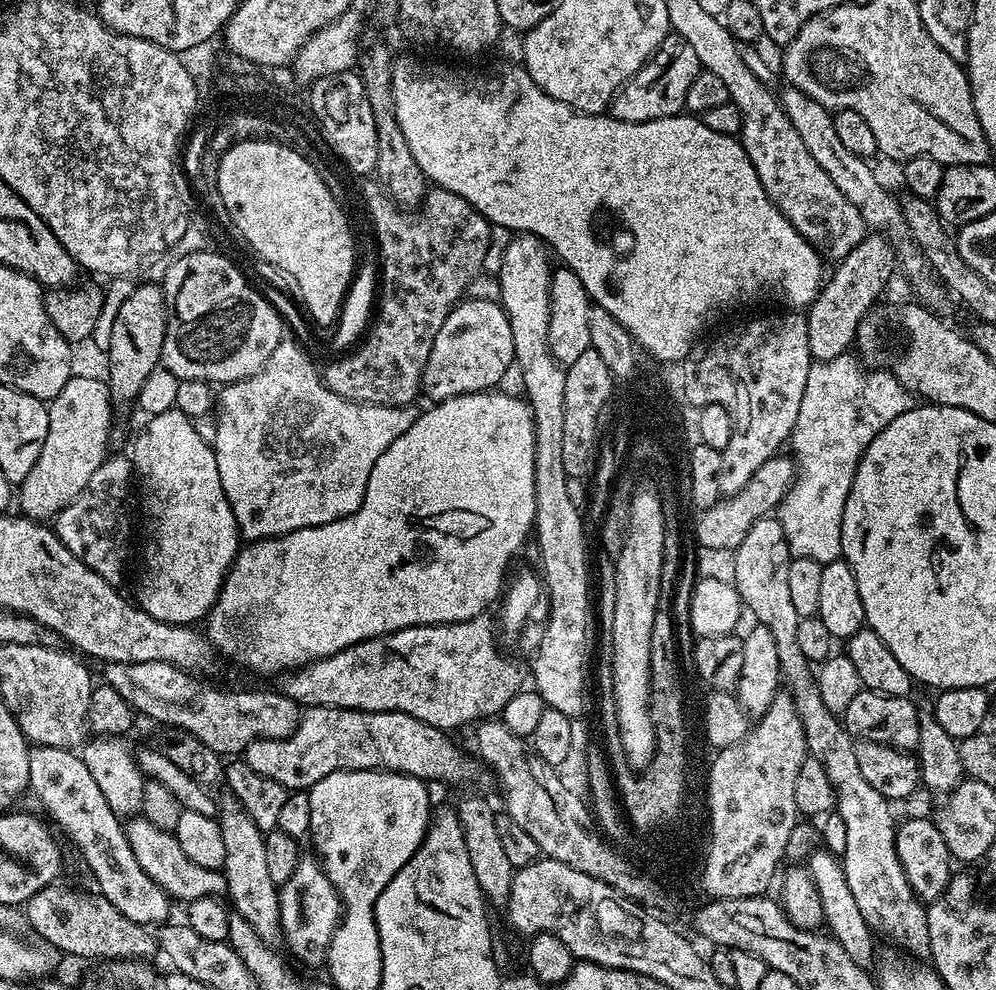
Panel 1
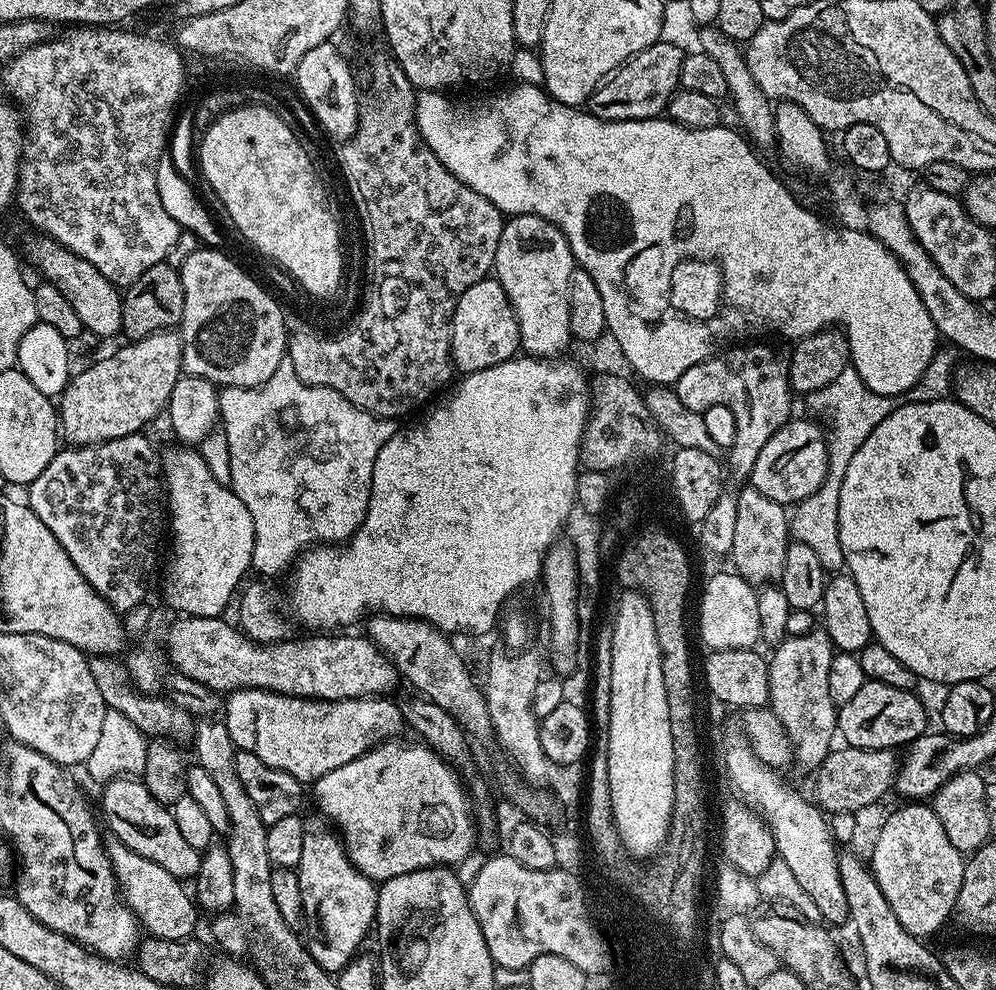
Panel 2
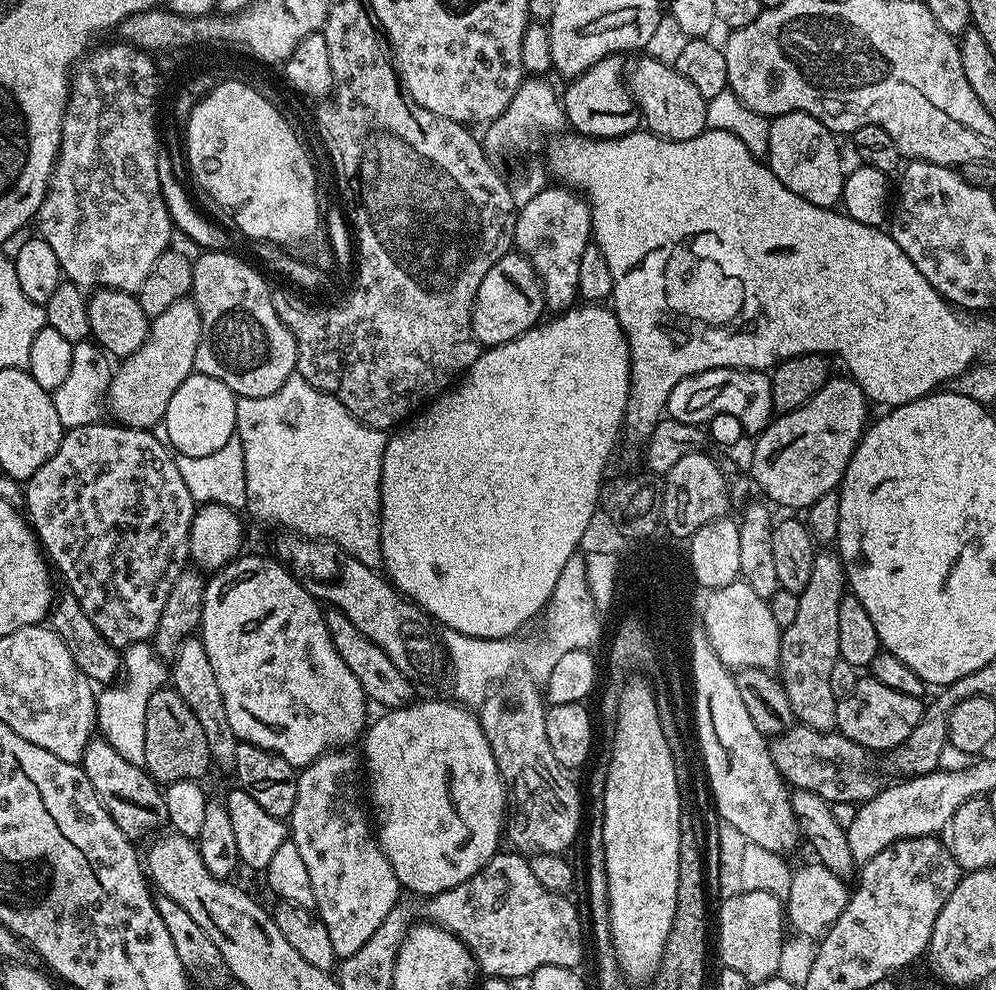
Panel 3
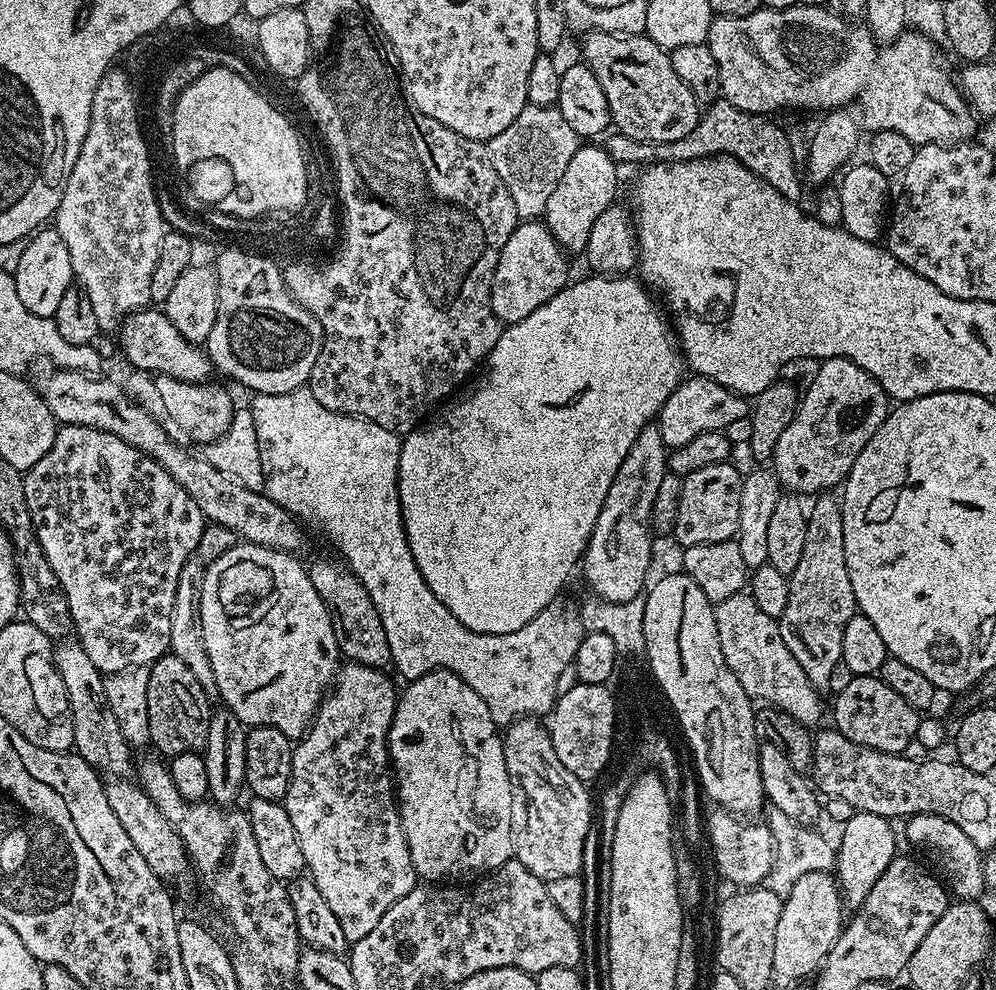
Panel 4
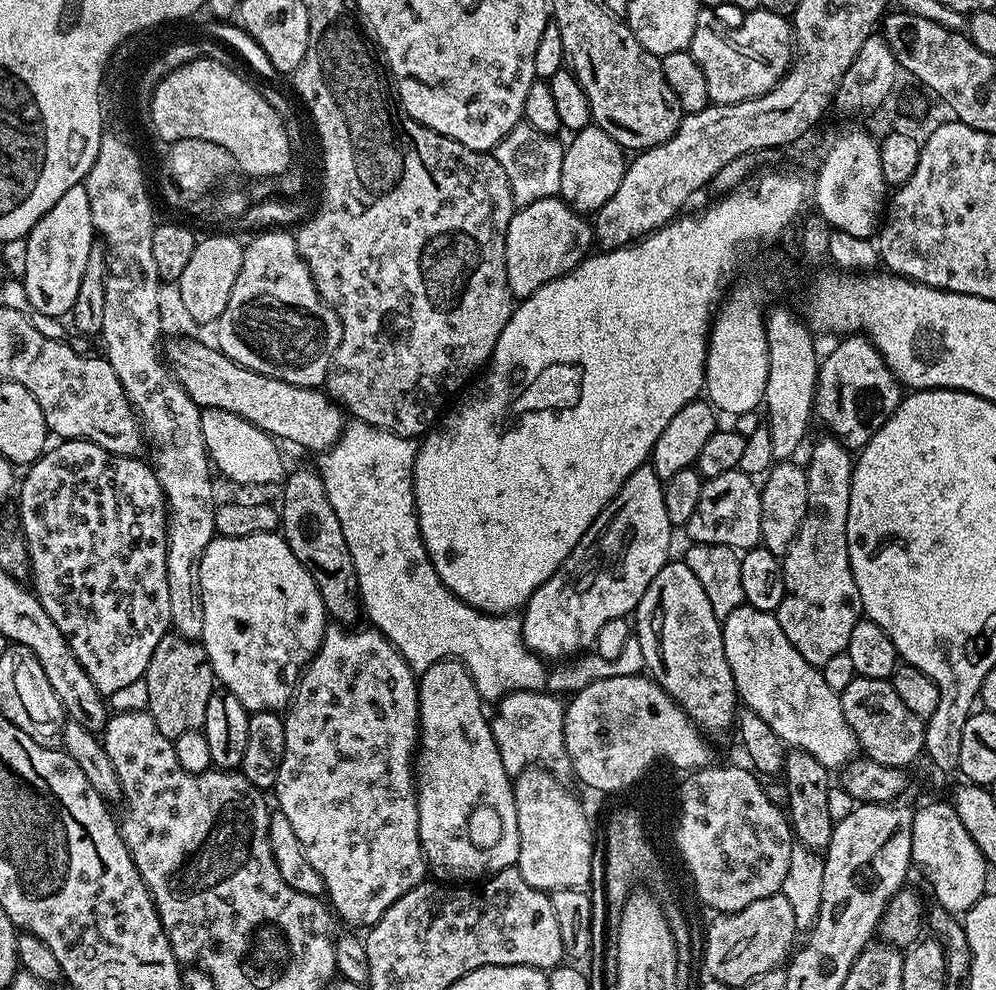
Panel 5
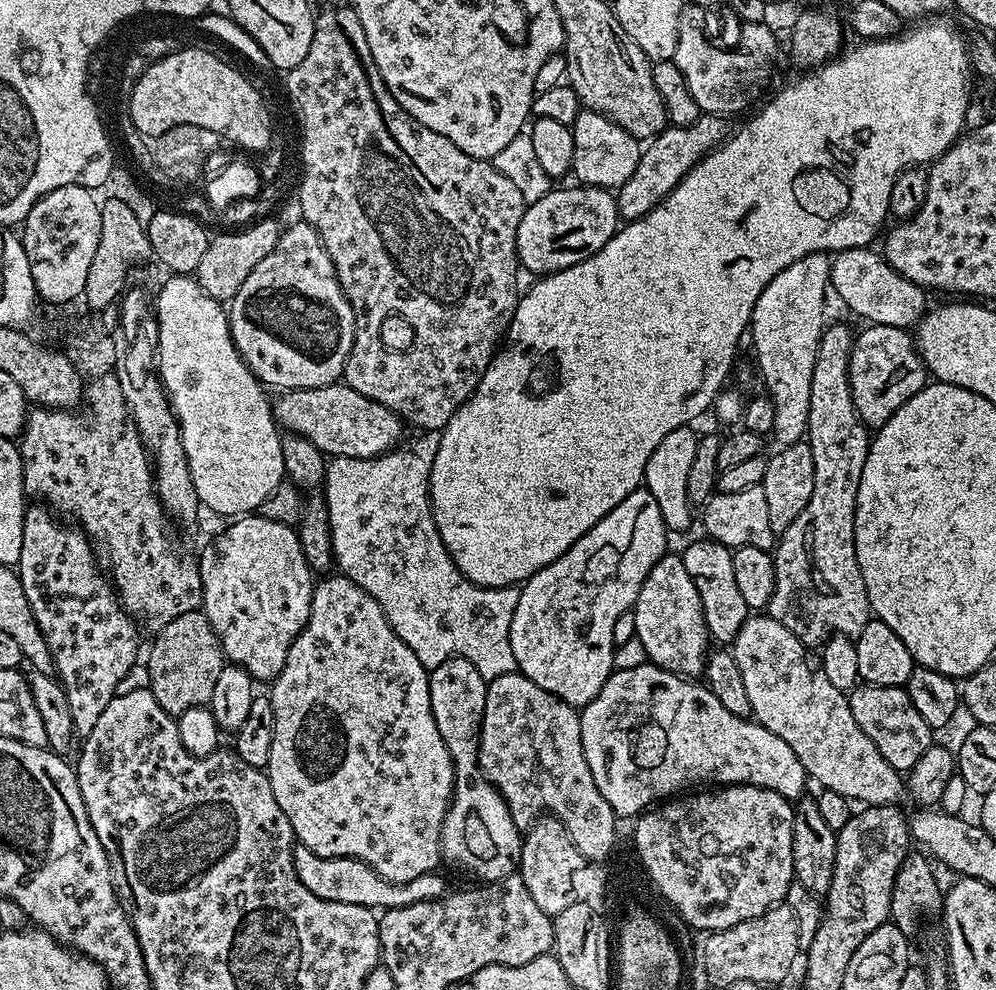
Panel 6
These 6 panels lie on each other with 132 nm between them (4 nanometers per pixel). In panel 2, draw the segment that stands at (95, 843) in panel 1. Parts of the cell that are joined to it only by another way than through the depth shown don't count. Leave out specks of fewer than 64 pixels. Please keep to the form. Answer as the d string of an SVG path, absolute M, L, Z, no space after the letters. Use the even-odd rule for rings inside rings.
M112 838L107 841L108 857L112 863L112 869L116 875L116 884L120 888L120 899L126 902L126 906L135 914L136 919L140 922L140 927L149 937L158 939L187 940L193 935L192 932L196 928L196 912L197 905L194 903L193 897L188 892L185 885L174 874L170 874L170 870L162 870L162 866L158 866L158 862L150 862L146 858L142 858L142 854L134 854L134 850L130 850L130 846L126 846L121 840Z

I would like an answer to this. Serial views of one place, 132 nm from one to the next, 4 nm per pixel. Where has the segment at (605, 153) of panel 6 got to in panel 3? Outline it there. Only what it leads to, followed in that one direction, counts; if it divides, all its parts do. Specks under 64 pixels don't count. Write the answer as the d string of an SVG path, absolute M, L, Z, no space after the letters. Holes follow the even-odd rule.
M545 186L530 202L519 205L514 248L534 266L544 287L544 303L552 314L567 312L578 300L578 266L582 250L592 240L592 206L567 186Z

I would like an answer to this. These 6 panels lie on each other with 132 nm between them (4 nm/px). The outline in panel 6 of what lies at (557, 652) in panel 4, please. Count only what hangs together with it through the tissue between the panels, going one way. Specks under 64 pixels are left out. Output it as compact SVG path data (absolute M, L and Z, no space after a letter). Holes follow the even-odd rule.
M424 432L407 440L381 456L338 456L327 465L322 495L328 505L335 567L348 576L350 582L362 586L362 590L382 606L382 614L386 614L386 622L390 622L394 634L414 650L424 668L431 670L454 656L460 656L473 664L486 682L517 671L514 650L510 650L510 622L514 618L514 606L518 606L520 588L478 586L458 570L438 534L428 493L440 432Z

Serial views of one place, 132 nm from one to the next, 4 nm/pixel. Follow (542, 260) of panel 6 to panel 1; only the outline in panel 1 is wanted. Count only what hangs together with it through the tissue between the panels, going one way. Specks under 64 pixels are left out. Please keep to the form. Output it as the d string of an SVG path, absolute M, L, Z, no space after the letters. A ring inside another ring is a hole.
M464 298L457 303L451 314L442 322L442 330L438 330L438 338L434 338L434 346L430 350L430 358L426 362L426 370L420 379L423 395L429 396L429 401L439 402L449 400L462 394L471 392L487 392L495 389L496 384L513 367L516 355L514 354L514 334L510 334L510 322L506 318L504 309L495 299L468 300Z

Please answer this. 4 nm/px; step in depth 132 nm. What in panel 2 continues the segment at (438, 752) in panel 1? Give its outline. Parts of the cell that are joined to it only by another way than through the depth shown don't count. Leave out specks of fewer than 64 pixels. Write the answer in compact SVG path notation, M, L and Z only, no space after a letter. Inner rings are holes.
M243 688L227 697L222 708L222 719L239 751L258 754L266 766L286 770L294 774L301 784L308 786L322 778L322 774L330 774L330 770L338 770L338 766L346 766L346 762L354 762L354 758L366 754L376 745L401 735L400 728L405 727L404 715L400 713L399 703L391 704L390 701L375 696L353 700L303 700L301 696L283 696L277 692Z

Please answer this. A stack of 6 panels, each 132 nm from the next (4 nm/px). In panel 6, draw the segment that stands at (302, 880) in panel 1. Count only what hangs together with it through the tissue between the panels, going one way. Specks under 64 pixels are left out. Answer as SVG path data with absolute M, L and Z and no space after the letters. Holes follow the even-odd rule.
M343 574L332 575L325 575L315 581L310 618L298 638L294 638L282 670L270 684L274 706L274 743L270 746L270 762L266 769L270 790L274 790L274 798L290 822L293 837L314 850L314 854L322 854L326 858L345 856L361 860L369 864L379 876L395 884L414 882L414 878L422 874L437 871L441 863L440 831L454 786L452 755L450 750L446 750L446 742L442 742L442 734L438 734L438 722L434 722L430 706L430 672L422 666L422 662L418 662L414 650L410 650L410 646L406 646L406 642L394 634L390 622L386 622L386 614L382 614L382 606L378 606L378 602L374 602L374 598L370 598L362 586L350 582L350 578Z

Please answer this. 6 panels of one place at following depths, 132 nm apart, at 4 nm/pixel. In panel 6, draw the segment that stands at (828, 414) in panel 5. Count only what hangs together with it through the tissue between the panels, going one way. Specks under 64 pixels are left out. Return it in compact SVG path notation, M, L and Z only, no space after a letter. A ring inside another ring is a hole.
M869 323L861 332L855 333L848 363L848 381L861 424L872 430L882 427L905 402L923 390L929 380L930 373L916 350L911 331Z

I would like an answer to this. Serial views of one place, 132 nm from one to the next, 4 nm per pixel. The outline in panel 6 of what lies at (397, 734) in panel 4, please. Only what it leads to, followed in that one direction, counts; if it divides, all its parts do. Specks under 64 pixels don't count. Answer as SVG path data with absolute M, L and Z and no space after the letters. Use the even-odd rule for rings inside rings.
M460 656L431 669L428 685L434 722L438 722L438 734L442 734L442 742L446 742L454 766L452 799L448 802L440 831L443 863L453 864L468 876L477 876L480 882L511 876L520 863L522 832L514 826L514 818L510 818L502 794L486 778L480 765L480 723L484 717L488 685L476 667Z

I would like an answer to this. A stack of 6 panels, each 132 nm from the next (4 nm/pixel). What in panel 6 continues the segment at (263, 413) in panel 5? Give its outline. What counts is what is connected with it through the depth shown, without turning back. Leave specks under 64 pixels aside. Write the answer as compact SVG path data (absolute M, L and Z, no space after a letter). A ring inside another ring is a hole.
M343 382L327 384L321 388L293 388L277 396L280 396L275 397L274 400L274 415L277 425L281 429L297 432L300 436L310 438L310 442L314 442L314 446L318 446L318 450L328 458L381 456L383 452L390 452L397 447L405 435L403 432L406 431L406 428L399 416L386 410L386 406L366 398L366 394L358 394L358 390L354 390L349 384Z

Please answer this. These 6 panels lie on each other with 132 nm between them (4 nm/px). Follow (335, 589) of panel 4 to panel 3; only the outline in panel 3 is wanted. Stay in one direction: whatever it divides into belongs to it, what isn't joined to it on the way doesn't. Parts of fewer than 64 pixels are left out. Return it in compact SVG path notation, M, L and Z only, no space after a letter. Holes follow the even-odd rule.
M329 607L324 612L324 624L328 627L334 650L338 650L342 662L350 666L350 674L358 678L365 697L373 705L381 704L381 709L391 710L413 703L413 681L404 676L402 670L398 670L398 666L394 666L394 662L390 662L390 658L386 658L386 654L370 638L366 638L366 634L362 634L362 630L354 626L354 622L350 622L350 618L346 618L346 614L342 614L337 608Z

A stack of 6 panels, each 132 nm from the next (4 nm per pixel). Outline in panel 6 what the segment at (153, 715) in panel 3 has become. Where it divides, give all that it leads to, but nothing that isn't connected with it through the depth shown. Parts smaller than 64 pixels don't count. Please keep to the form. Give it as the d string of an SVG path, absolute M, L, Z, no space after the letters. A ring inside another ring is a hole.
M203 610L178 614L162 631L155 633L146 663L150 670L150 691L158 698L158 706L172 716L180 716L191 708L211 705L214 685L222 674L226 657L214 626Z

